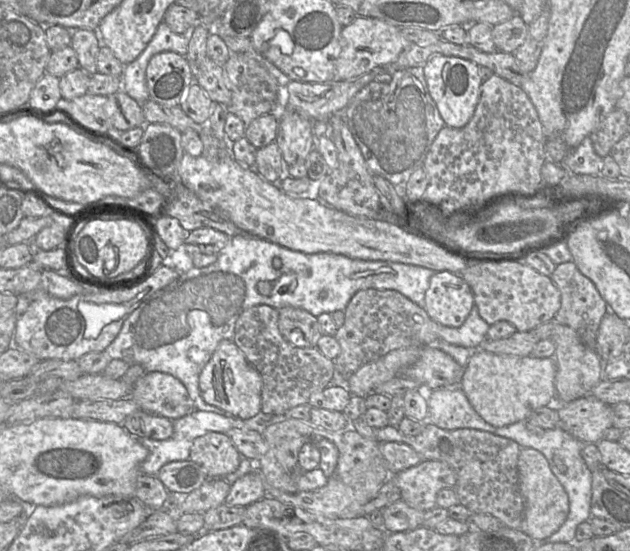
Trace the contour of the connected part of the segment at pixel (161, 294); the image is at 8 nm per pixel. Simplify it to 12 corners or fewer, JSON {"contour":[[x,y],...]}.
{"contour":[[229,237],[124,321],[110,359],[200,374],[245,310],[318,317],[358,291],[424,308],[434,273]]}

